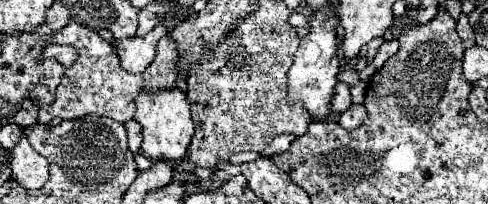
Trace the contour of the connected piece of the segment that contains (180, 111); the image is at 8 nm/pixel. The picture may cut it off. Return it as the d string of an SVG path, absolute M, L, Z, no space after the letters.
M158 88L156 92L142 92L136 98L136 122L142 126L142 152L152 160L180 160L194 136L194 122L190 116L190 104L180 88Z

